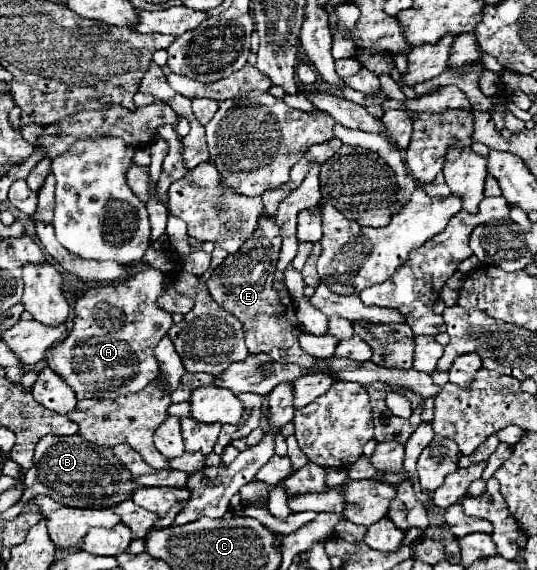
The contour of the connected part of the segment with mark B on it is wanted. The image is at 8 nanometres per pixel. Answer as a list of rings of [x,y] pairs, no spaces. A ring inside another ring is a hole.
[[[44,436],[34,450],[34,466],[24,476],[24,496],[22,502],[32,500],[38,494],[46,494],[52,500],[72,506],[72,508],[108,508],[116,506],[128,498],[132,498],[134,488],[152,488],[152,486],[174,486],[182,488],[188,482],[186,472],[178,470],[160,470],[150,476],[132,478],[120,462],[116,462],[116,454],[106,446],[92,446],[84,442],[80,436]]]

